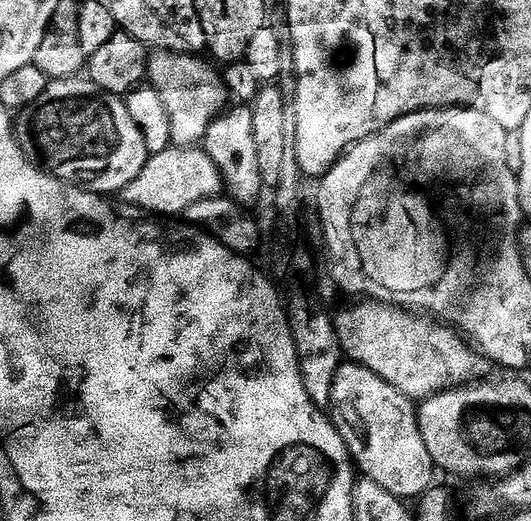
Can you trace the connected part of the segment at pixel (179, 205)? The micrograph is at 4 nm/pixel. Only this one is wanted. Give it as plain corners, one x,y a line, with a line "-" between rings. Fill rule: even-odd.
169,146
151,153
148,161
142,166
142,170
138,170
138,174
134,174
134,178
130,178
130,182
126,182
126,186
120,189
118,196
128,204
133,204
136,208
145,208
148,212
161,212
164,216
172,216
182,214
190,206
194,206
200,200
207,200
217,195
218,189
221,187
220,175
214,166
214,162
210,162
210,158
204,153
203,147
200,146

